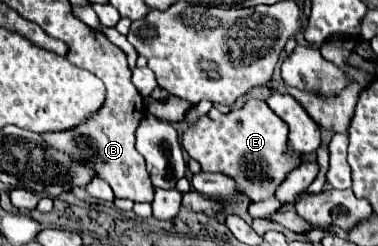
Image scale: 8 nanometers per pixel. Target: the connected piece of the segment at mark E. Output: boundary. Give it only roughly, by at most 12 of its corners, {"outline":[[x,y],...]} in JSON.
{"outline":[[258,99],[188,125],[182,147],[252,203],[302,163]]}

